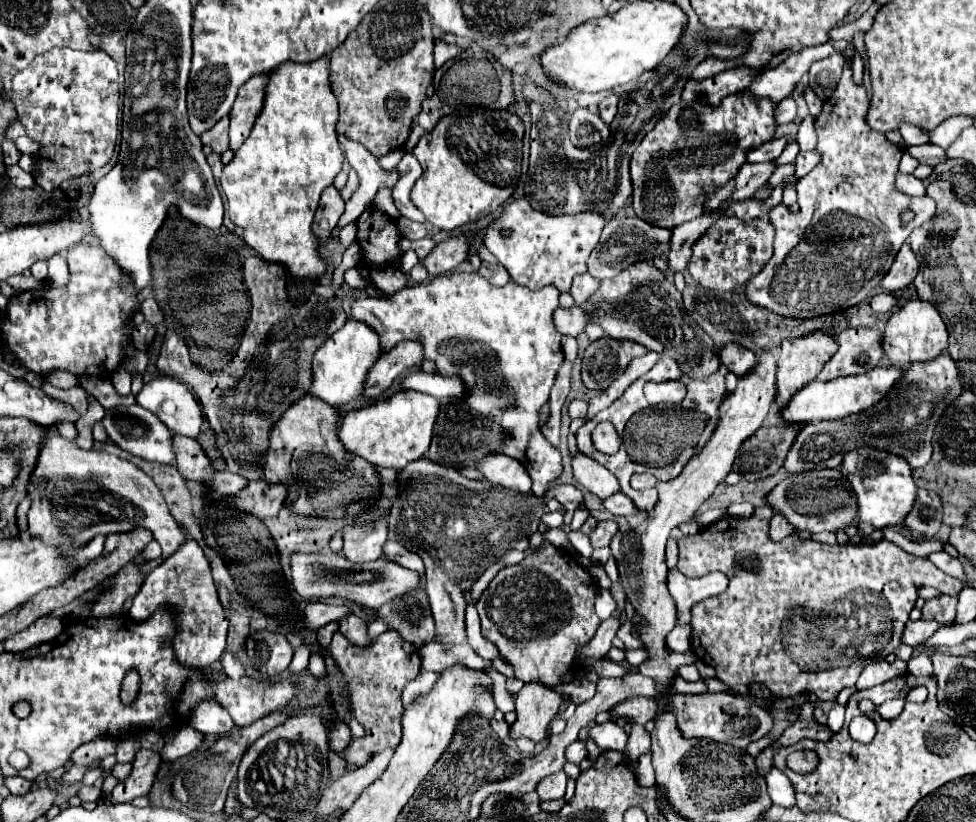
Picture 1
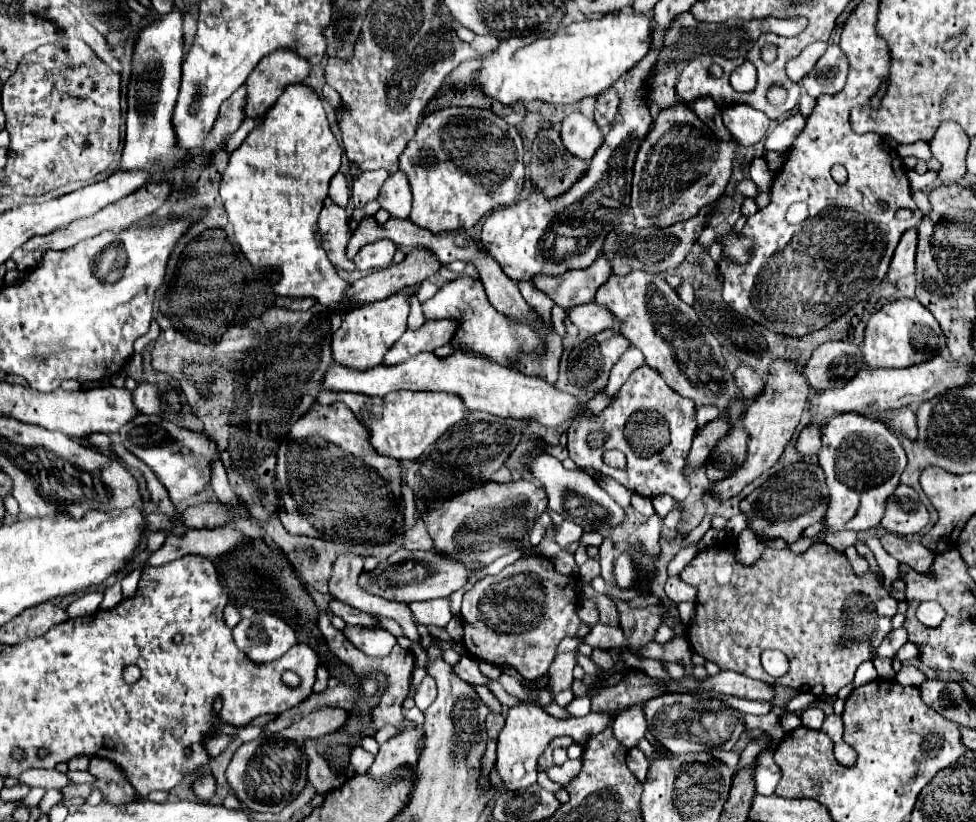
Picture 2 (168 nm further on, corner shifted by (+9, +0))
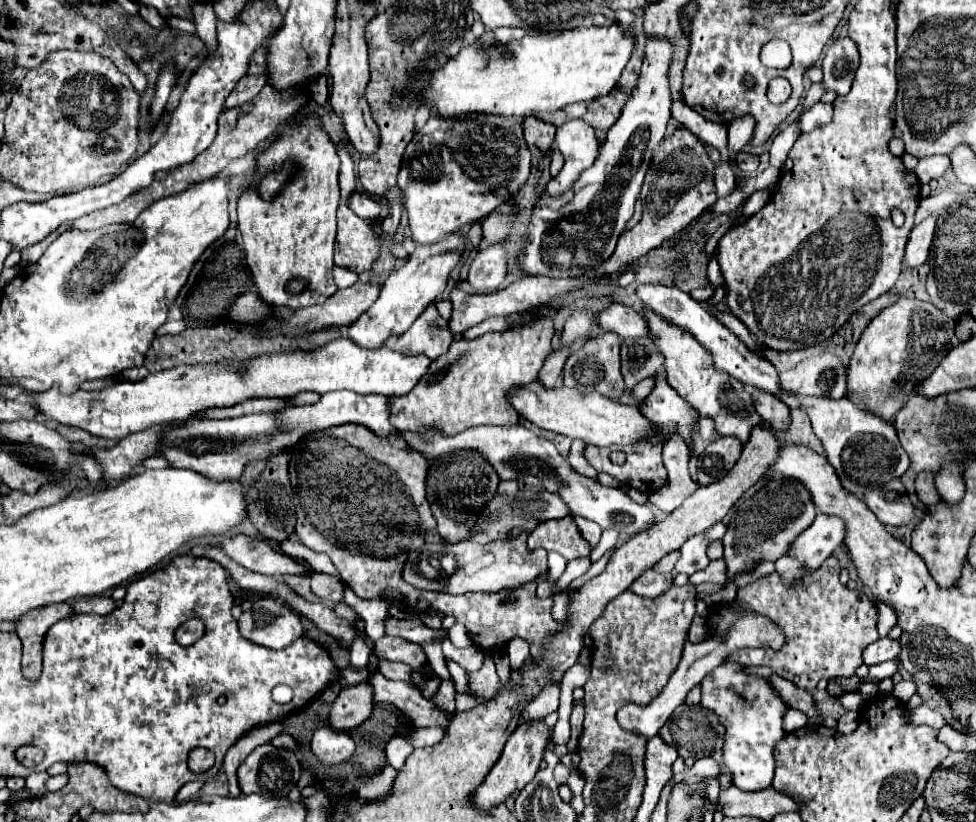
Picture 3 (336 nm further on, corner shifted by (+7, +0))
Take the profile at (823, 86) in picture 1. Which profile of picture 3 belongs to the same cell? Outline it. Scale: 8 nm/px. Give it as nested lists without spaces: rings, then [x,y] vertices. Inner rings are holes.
[[[849,36],[837,38],[827,50],[823,60],[823,74],[825,74],[823,86],[837,90],[839,94],[847,94],[851,90],[857,66],[859,66],[859,52],[855,42]]]

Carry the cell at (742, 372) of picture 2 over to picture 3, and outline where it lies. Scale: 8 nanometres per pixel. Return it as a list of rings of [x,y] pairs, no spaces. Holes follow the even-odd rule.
[[[757,392],[753,402],[755,402],[755,408],[761,414],[761,418],[765,422],[769,422],[773,428],[779,428],[779,432],[783,432],[791,426],[789,406],[783,404],[777,396],[767,394],[767,392]]]

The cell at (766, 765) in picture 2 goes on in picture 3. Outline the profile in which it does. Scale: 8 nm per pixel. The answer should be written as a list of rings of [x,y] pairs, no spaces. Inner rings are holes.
[[[725,662],[701,680],[701,706],[725,726],[723,766],[733,776],[733,784],[745,792],[769,788],[775,770],[773,748],[787,734],[783,716],[789,710],[771,682],[763,676],[745,674],[743,664]]]

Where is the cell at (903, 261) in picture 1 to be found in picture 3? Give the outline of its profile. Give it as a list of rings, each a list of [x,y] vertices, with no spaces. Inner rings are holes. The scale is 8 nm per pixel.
[[[929,216],[927,220],[923,220],[921,224],[917,224],[911,230],[909,242],[907,242],[907,250],[905,250],[905,264],[907,266],[913,266],[913,268],[921,266],[929,258],[935,226],[937,226],[937,218]]]

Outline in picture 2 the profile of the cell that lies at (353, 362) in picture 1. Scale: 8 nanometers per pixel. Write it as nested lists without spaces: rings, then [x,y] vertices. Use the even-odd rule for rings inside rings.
[[[417,286],[401,290],[387,300],[381,300],[375,304],[365,304],[357,310],[345,312],[341,328],[337,332],[333,332],[333,338],[331,338],[333,364],[341,364],[341,366],[357,370],[357,372],[371,370],[371,366],[379,366],[385,352],[391,348],[391,344],[395,340],[399,340],[401,334],[407,330],[407,314],[409,314],[407,296],[413,294],[415,290],[417,290]]]

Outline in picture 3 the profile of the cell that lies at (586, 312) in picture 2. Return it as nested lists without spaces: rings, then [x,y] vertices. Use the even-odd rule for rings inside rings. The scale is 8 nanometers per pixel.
[[[611,304],[599,312],[599,328],[603,332],[615,332],[621,338],[645,338],[649,326],[643,314],[623,304]]]

